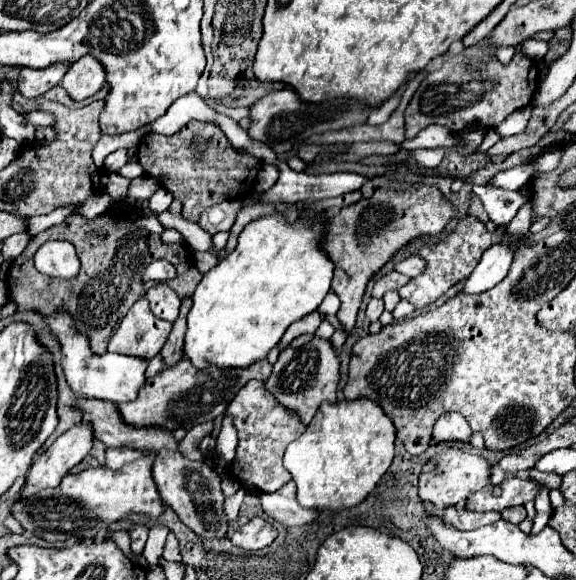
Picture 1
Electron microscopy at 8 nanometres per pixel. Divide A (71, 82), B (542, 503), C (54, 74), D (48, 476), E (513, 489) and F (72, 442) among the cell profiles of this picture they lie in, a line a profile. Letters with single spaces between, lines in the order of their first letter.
A
B
C
D F
E

